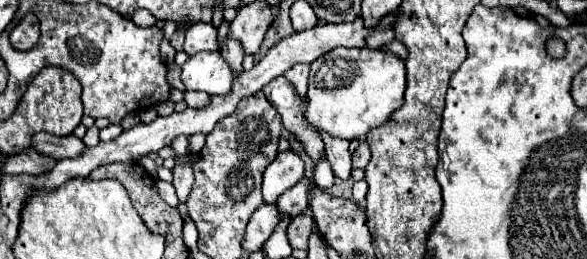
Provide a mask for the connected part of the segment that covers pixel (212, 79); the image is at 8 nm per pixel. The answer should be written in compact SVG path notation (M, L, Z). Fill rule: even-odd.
M219 51L197 53L181 65L181 81L185 91L203 91L209 95L225 95L237 75L225 67Z

